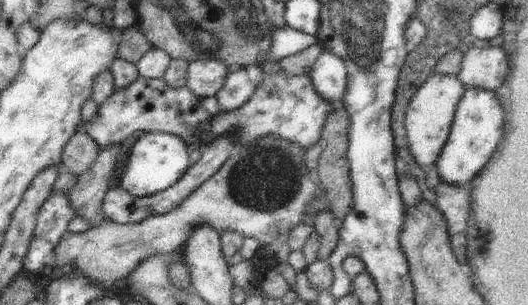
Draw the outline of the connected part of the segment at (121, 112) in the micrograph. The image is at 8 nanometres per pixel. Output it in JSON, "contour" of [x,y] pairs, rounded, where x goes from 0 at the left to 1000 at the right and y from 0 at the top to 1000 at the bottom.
{"contour":[[[263,249],[241,292],[216,302],[197,341],[188,344],[178,393],[155,400],[152,430],[167,436],[191,492],[233,469],[259,426],[322,436],[343,452],[360,485],[377,485],[379,433],[390,423],[402,384],[358,289],[331,295],[307,259],[290,266]]]}

